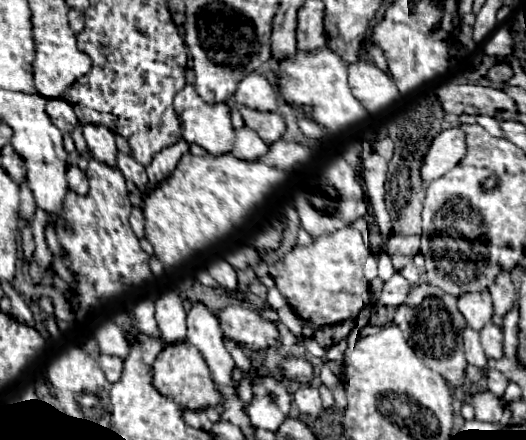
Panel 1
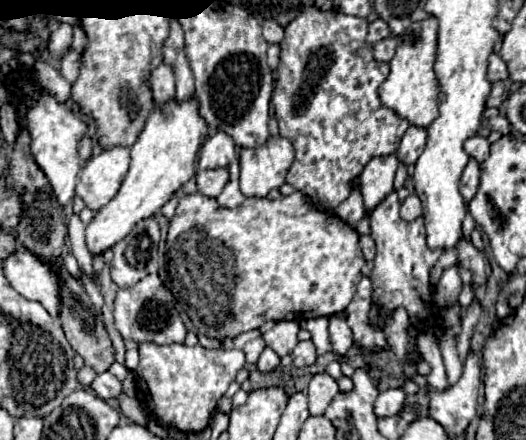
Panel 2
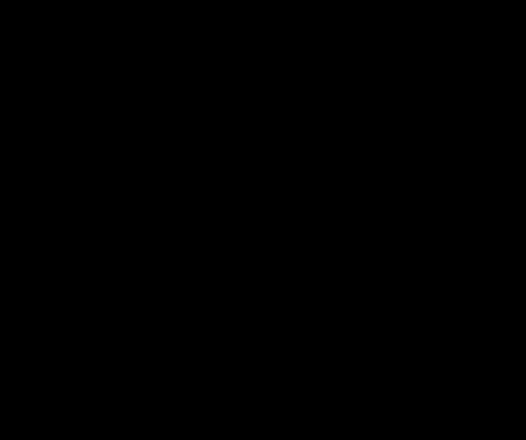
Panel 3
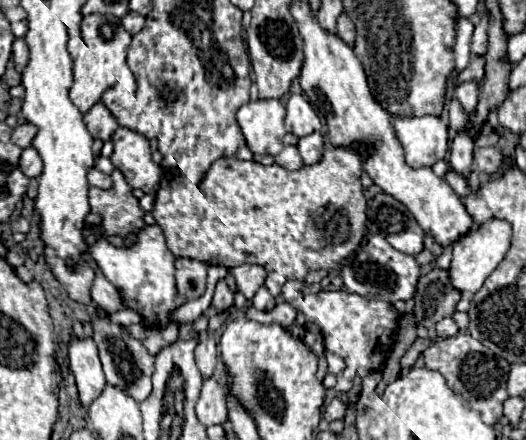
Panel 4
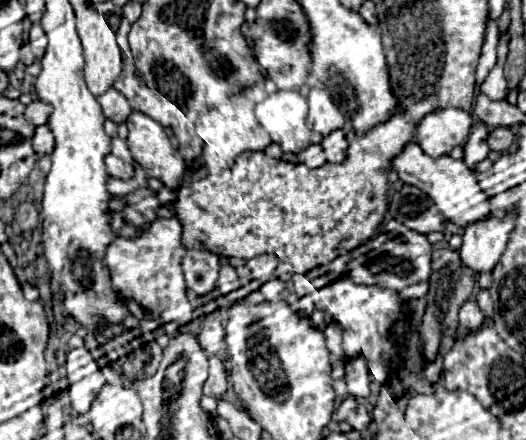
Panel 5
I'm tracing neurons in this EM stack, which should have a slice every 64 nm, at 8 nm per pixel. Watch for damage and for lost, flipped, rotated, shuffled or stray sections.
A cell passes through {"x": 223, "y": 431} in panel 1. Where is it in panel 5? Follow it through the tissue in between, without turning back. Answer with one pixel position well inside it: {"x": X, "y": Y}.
{"x": 244, "y": 428}

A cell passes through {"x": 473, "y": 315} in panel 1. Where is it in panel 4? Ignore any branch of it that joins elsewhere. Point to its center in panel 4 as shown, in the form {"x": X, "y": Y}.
{"x": 520, "y": 374}

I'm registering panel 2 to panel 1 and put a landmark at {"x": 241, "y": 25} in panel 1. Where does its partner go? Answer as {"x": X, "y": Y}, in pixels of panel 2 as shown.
{"x": 220, "y": 79}

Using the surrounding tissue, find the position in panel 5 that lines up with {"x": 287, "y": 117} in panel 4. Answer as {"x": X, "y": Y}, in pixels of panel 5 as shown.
{"x": 308, "y": 113}

